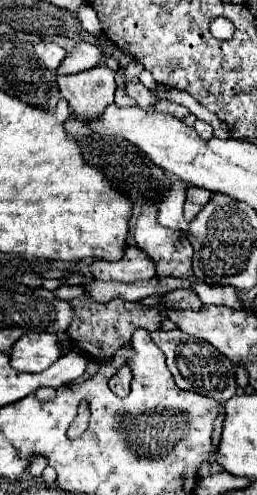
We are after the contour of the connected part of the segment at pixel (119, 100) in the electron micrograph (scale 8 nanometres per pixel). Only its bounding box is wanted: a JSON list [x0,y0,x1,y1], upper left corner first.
[114,80,137,107]

